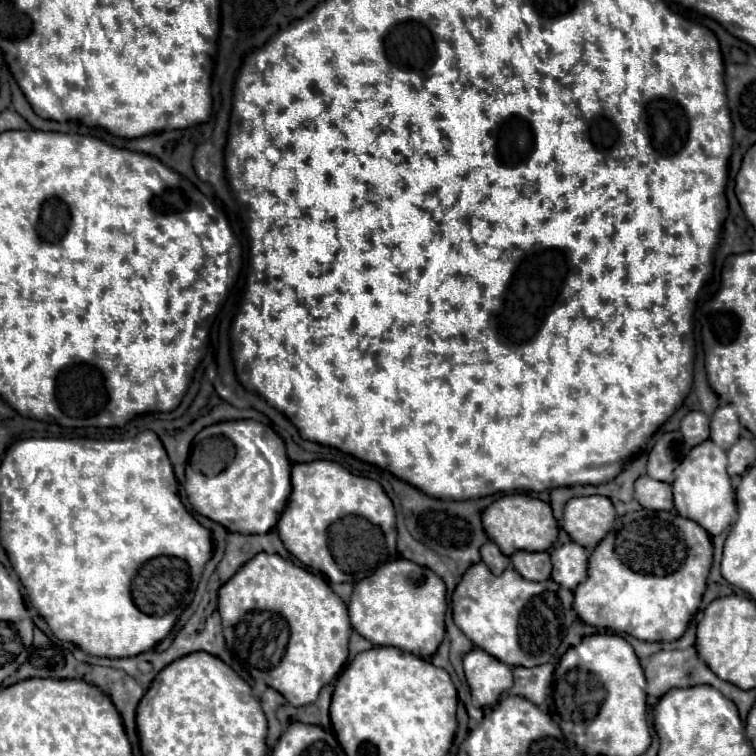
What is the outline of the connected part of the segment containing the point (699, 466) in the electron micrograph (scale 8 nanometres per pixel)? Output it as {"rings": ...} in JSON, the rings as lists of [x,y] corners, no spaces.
{"rings":[[[710,439],[690,449],[690,453],[682,459],[676,467],[672,493],[674,493],[674,507],[682,517],[688,517],[702,525],[712,537],[720,535],[728,529],[736,517],[736,497],[730,485],[730,477],[726,473],[726,451],[720,451]]]}

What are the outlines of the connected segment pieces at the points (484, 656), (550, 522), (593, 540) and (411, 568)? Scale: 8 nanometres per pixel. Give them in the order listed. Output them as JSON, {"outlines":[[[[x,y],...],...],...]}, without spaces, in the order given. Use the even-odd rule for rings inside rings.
{"outlines":[[[[478,647],[464,655],[464,673],[478,707],[494,705],[498,697],[512,687],[510,667]]],[[[526,493],[502,495],[482,513],[482,525],[488,537],[500,547],[504,555],[514,551],[548,551],[558,539],[558,523],[552,515],[552,507],[540,499],[534,499]]],[[[574,497],[566,503],[562,529],[572,541],[580,543],[588,551],[594,551],[594,547],[612,529],[614,517],[616,513],[608,497]]],[[[394,559],[392,563],[384,563],[380,571],[374,571],[368,579],[362,579],[356,583],[350,603],[348,603],[348,615],[354,631],[358,631],[364,639],[368,639],[374,645],[392,645],[402,651],[408,651],[416,657],[430,659],[438,645],[444,639],[444,613],[446,613],[446,585],[444,581],[430,571],[428,567],[422,567],[408,559]]]]}

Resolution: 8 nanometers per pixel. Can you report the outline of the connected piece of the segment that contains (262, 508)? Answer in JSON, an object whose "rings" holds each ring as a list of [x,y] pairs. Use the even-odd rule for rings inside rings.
{"rings":[[[220,421],[204,427],[192,441],[184,489],[192,509],[232,533],[268,533],[278,523],[290,495],[286,445],[260,421]]]}

